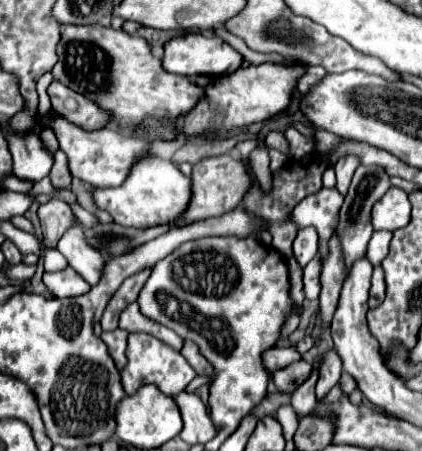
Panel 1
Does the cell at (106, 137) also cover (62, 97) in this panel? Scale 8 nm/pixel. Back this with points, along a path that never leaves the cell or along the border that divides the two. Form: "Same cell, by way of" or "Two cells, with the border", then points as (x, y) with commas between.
Two cells, with the border (53, 114), (61, 115), (69, 122), (88, 131), (100, 130), (112, 125)

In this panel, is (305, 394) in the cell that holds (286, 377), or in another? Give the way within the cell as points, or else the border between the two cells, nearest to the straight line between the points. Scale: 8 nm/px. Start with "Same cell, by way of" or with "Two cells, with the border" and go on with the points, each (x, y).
Two cells, with the border (290, 395), (305, 380), (308, 380), (308, 377), (311, 377), (314, 369)

